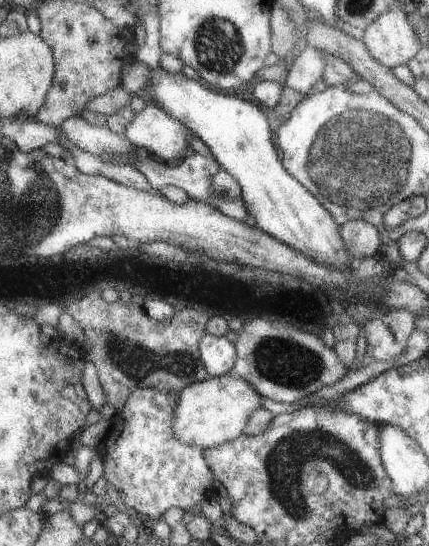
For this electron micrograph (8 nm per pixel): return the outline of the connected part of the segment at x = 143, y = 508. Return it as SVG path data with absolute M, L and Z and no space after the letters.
M145 387L137 389L129 395L129 399L122 409L119 409L111 420L101 444L101 456L104 464L104 477L109 483L114 496L118 496L119 505L128 512L132 512L139 522L159 520L171 507L178 507L189 512L191 507L199 505L205 499L205 491L213 488L213 481L219 483L207 463L205 450L200 446L191 446L175 437L173 421L175 411L181 399L181 392L165 393L159 389Z

